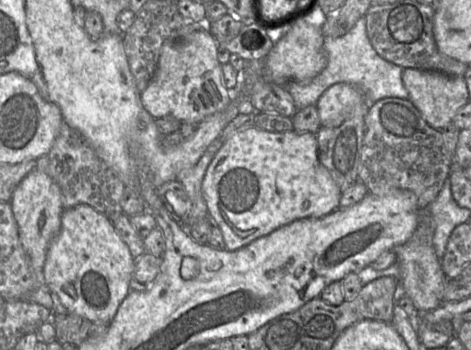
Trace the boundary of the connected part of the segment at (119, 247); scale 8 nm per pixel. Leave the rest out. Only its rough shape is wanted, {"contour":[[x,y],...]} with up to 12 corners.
{"contour":[[87,204],[64,209],[43,268],[68,313],[109,323],[134,257]]}

